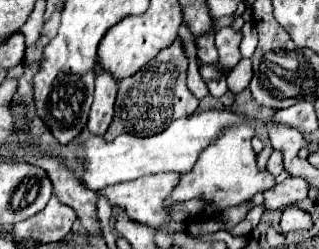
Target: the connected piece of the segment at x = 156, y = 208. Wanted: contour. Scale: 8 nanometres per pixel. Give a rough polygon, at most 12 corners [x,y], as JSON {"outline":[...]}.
{"outline":[[157,173],[105,187],[129,219],[183,223],[205,201],[165,205],[181,173]]}

